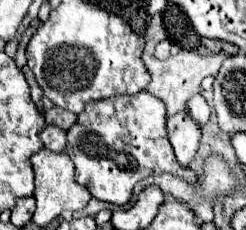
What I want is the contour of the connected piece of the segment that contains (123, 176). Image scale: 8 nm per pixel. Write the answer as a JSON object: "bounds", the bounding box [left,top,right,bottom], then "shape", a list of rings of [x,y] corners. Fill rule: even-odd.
{"bounds":[66,91,196,205],"shape":[[[146,91],[132,97],[118,95],[88,103],[66,133],[66,153],[76,165],[76,183],[86,187],[92,197],[114,205],[128,203],[134,185],[150,175],[172,173],[194,183],[196,175],[176,163],[164,127],[166,107]]]}

